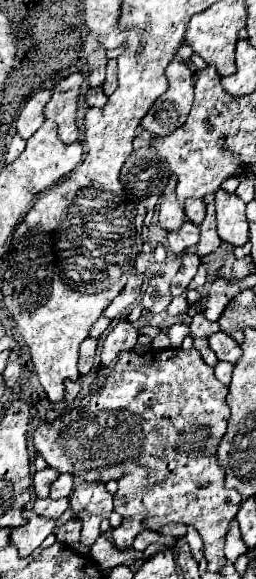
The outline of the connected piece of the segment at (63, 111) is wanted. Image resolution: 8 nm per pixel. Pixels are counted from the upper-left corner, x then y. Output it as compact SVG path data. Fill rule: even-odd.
M75 72L69 78L61 80L51 96L51 102L45 108L45 118L55 120L59 124L59 138L67 144L79 140L77 128L77 108L81 96L83 72Z

